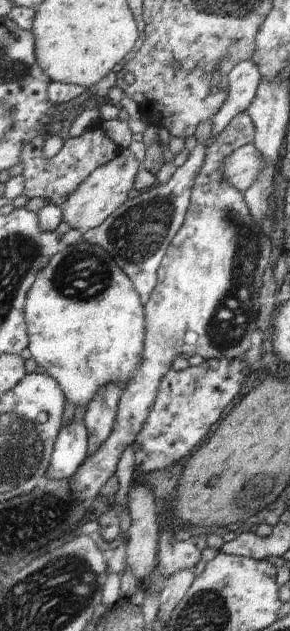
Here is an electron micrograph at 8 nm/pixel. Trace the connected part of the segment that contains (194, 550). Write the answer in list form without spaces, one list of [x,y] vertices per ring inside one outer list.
[[[171,530],[162,531],[158,549],[158,569],[165,579],[179,569],[194,568],[201,560],[201,550],[193,540],[179,541]]]

